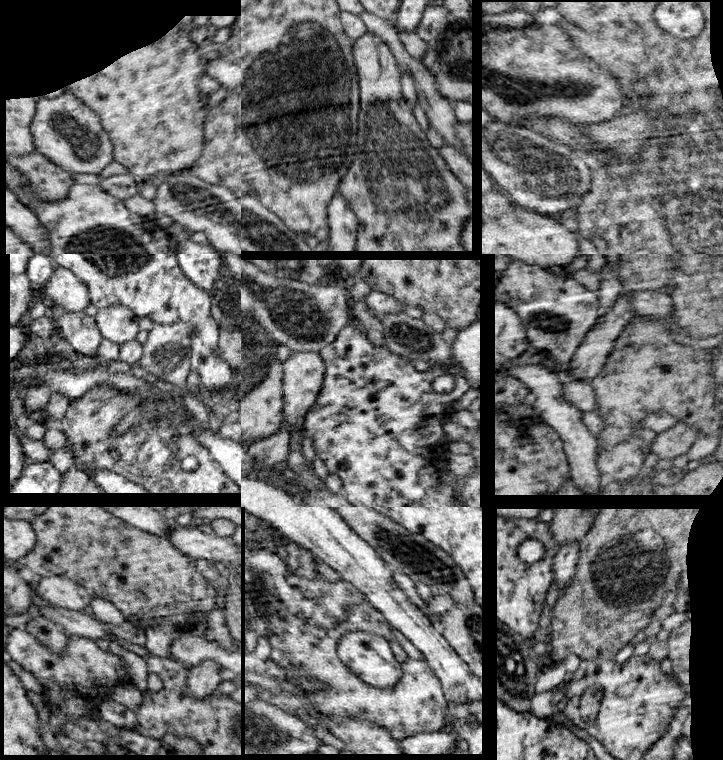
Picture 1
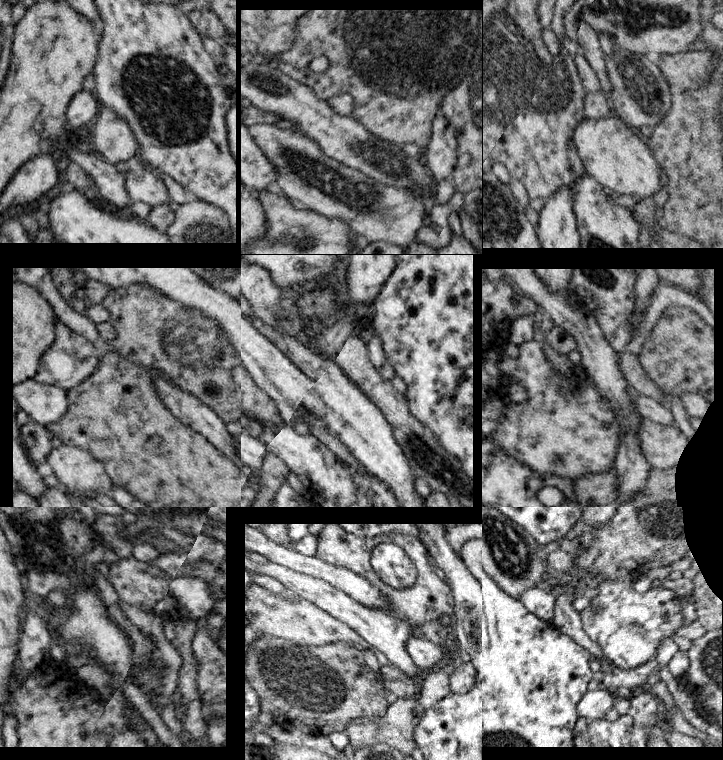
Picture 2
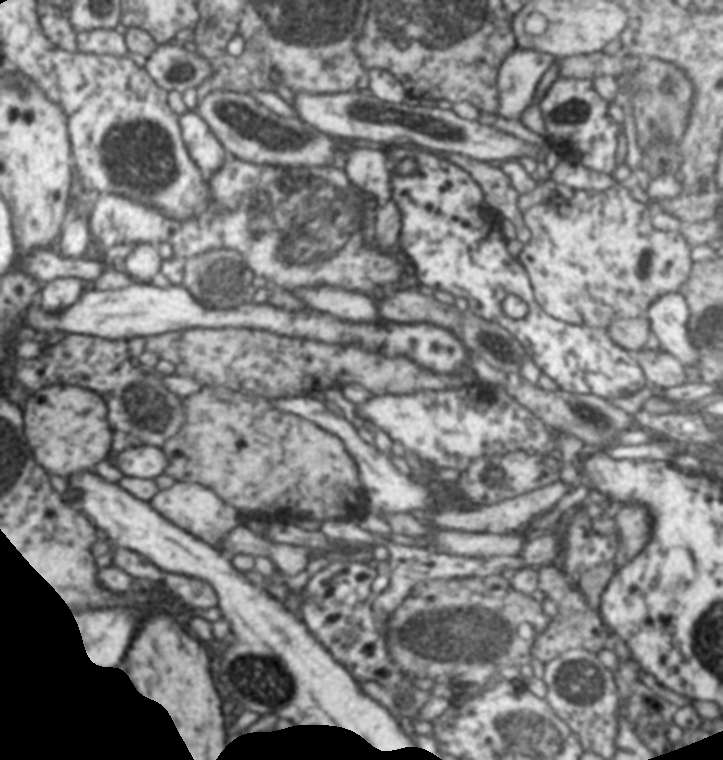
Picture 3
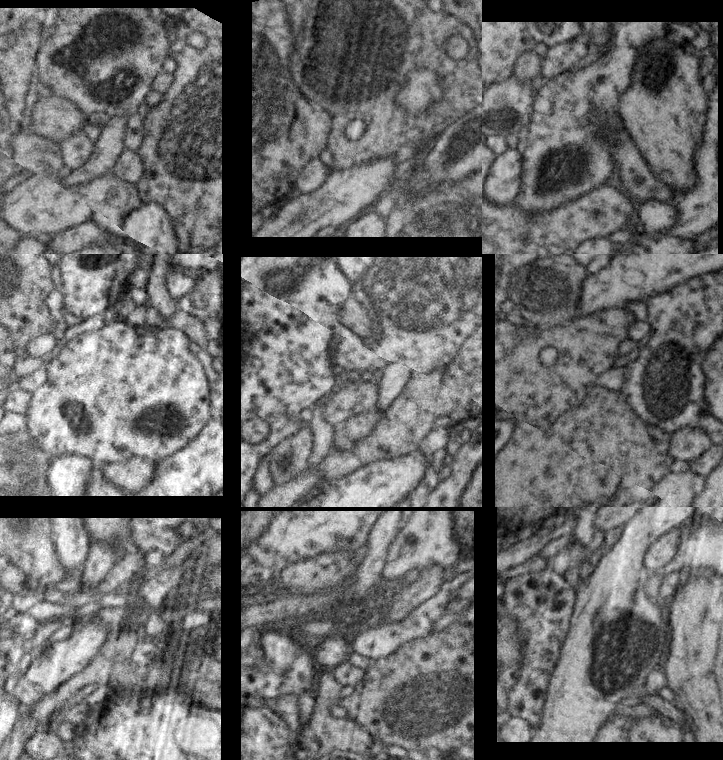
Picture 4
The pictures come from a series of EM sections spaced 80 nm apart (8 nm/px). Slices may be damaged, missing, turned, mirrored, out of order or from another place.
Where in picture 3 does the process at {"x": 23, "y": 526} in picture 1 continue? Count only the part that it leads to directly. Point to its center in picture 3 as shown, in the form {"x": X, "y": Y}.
{"x": 140, "y": 462}

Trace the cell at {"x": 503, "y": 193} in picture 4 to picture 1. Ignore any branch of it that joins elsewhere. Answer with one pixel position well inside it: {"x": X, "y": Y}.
{"x": 199, "y": 259}

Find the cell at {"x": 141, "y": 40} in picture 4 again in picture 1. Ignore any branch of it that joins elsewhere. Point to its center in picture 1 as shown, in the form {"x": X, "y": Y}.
{"x": 506, "y": 72}

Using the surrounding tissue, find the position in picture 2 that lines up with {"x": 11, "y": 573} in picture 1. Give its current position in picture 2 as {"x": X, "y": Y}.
{"x": 35, "y": 435}

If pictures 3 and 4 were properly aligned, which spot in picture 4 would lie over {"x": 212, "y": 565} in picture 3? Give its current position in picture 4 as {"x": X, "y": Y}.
{"x": 638, "y": 529}

